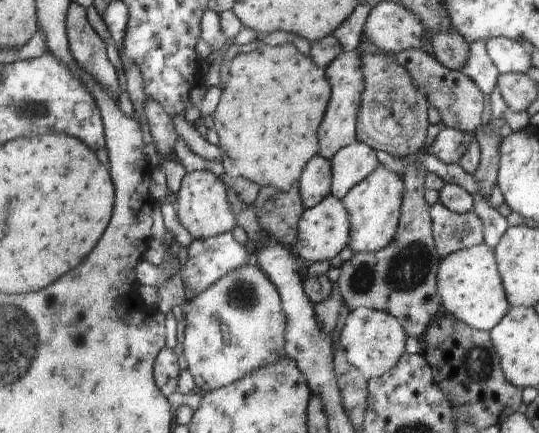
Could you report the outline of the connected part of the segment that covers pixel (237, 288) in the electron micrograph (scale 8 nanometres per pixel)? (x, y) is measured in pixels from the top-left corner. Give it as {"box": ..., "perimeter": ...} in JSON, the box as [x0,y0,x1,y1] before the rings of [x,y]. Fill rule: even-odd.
{"box":[178,263,287,393],"perimeter":[[[246,263],[178,308],[184,317],[186,371],[208,393],[287,357],[287,315],[278,288],[256,264]]]}

